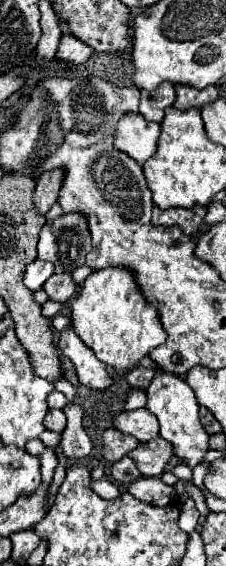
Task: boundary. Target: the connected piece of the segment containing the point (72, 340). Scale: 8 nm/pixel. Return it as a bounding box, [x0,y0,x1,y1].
[59,330,113,390]

